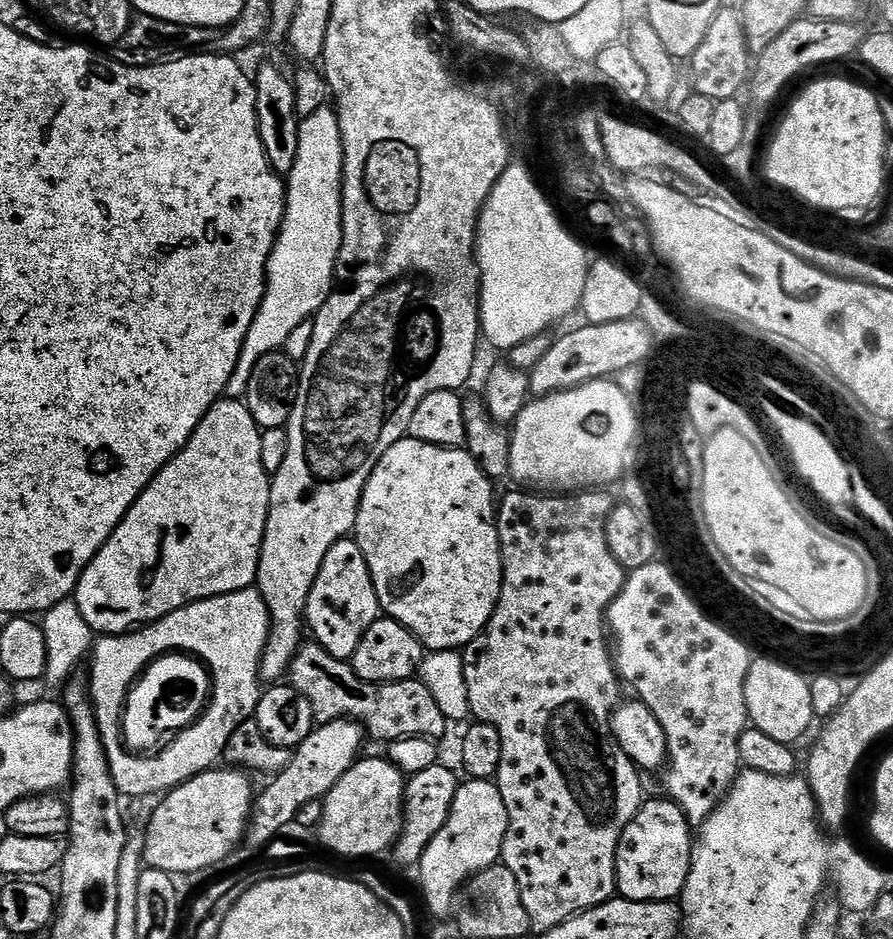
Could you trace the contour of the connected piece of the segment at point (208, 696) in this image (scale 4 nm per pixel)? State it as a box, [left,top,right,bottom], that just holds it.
[118,644,220,761]

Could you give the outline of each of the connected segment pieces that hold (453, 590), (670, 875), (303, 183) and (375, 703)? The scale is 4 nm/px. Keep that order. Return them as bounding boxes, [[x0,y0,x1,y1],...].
[[354,438,504,653],[616,798,693,902],[224,106,344,400],[287,642,450,742]]

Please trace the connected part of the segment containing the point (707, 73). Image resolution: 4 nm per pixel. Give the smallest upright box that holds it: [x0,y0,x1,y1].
[691,6,750,100]

